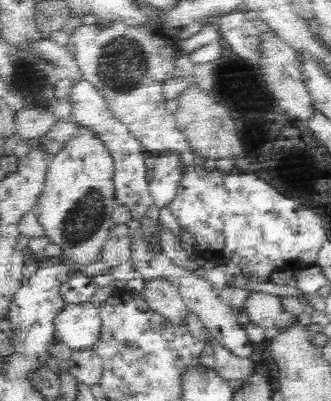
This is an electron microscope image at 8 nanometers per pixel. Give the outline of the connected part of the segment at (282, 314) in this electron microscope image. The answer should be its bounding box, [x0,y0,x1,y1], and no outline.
[244,292,294,328]

